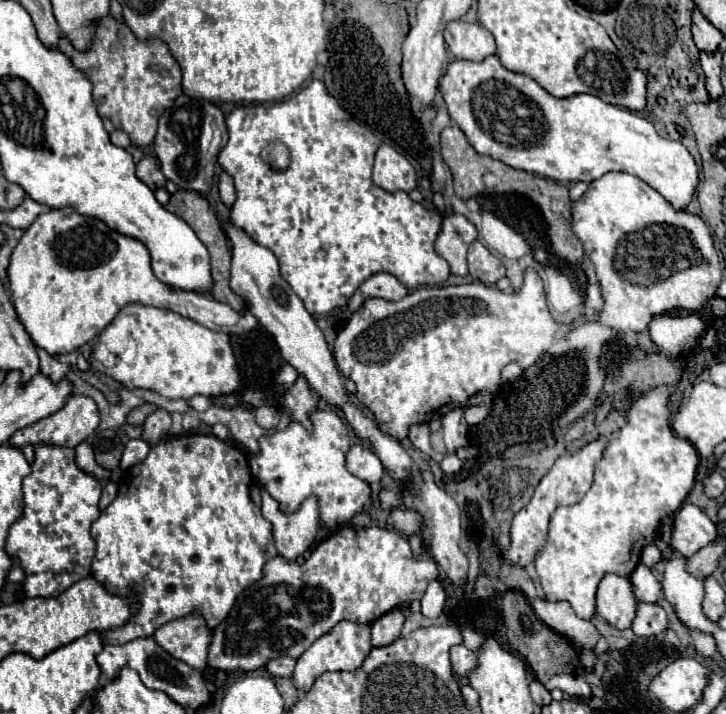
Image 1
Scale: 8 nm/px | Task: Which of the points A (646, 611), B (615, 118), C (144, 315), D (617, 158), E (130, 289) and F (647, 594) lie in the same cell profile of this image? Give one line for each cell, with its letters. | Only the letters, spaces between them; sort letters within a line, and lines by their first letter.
A
B D
C
E
F

